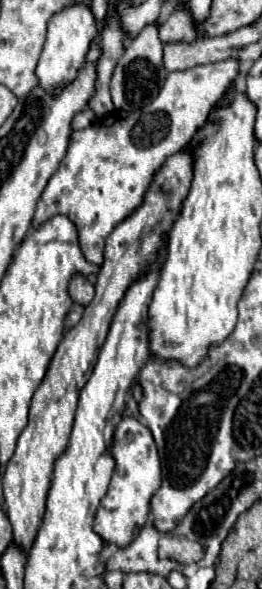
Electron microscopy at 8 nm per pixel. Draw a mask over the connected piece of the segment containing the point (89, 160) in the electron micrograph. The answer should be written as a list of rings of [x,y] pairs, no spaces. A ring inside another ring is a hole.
[[[235,60],[171,72],[163,90],[151,104],[133,112],[115,110],[93,122],[89,128],[73,132],[61,166],[39,198],[33,226],[43,224],[55,214],[69,216],[79,228],[79,244],[85,260],[99,266],[103,262],[105,238],[143,202],[143,194],[155,172],[167,156],[191,142],[197,128],[203,126],[207,114],[237,74],[239,62]]]

